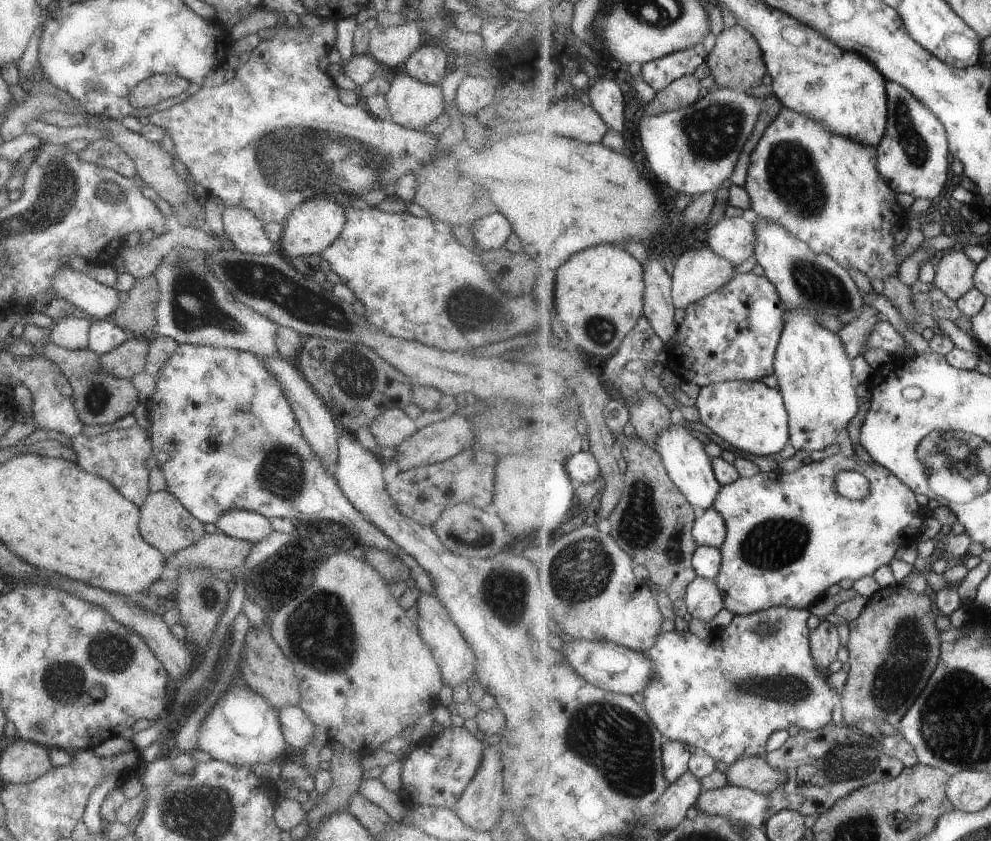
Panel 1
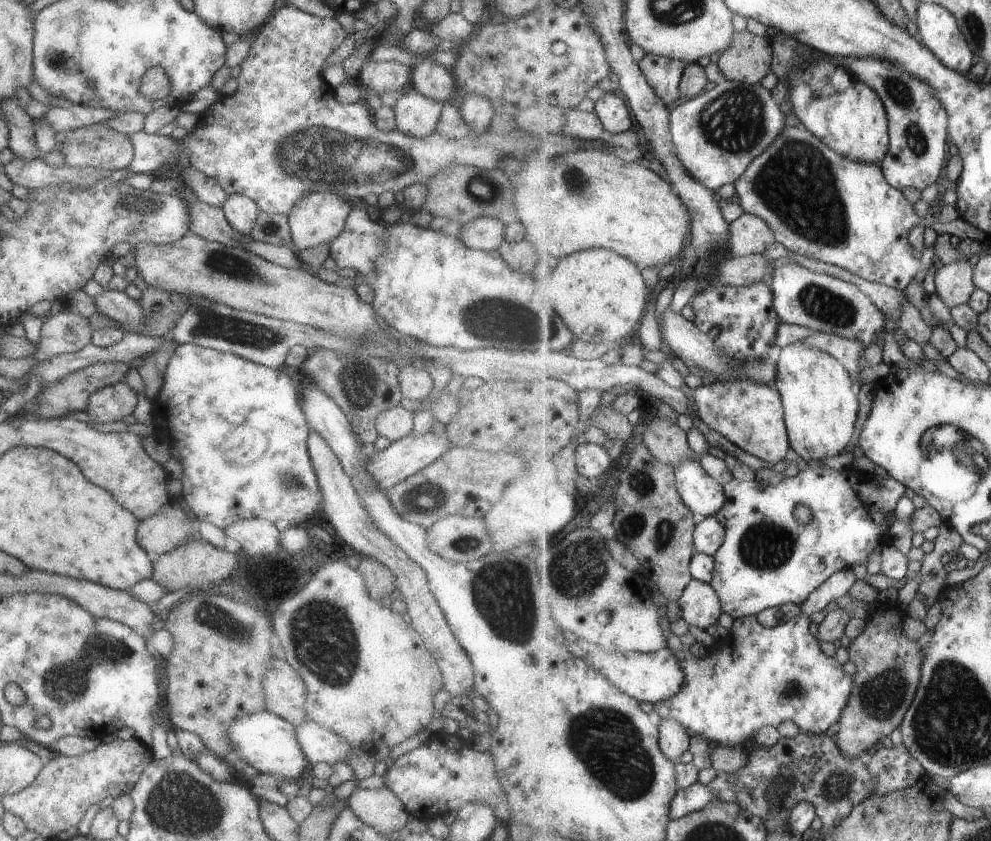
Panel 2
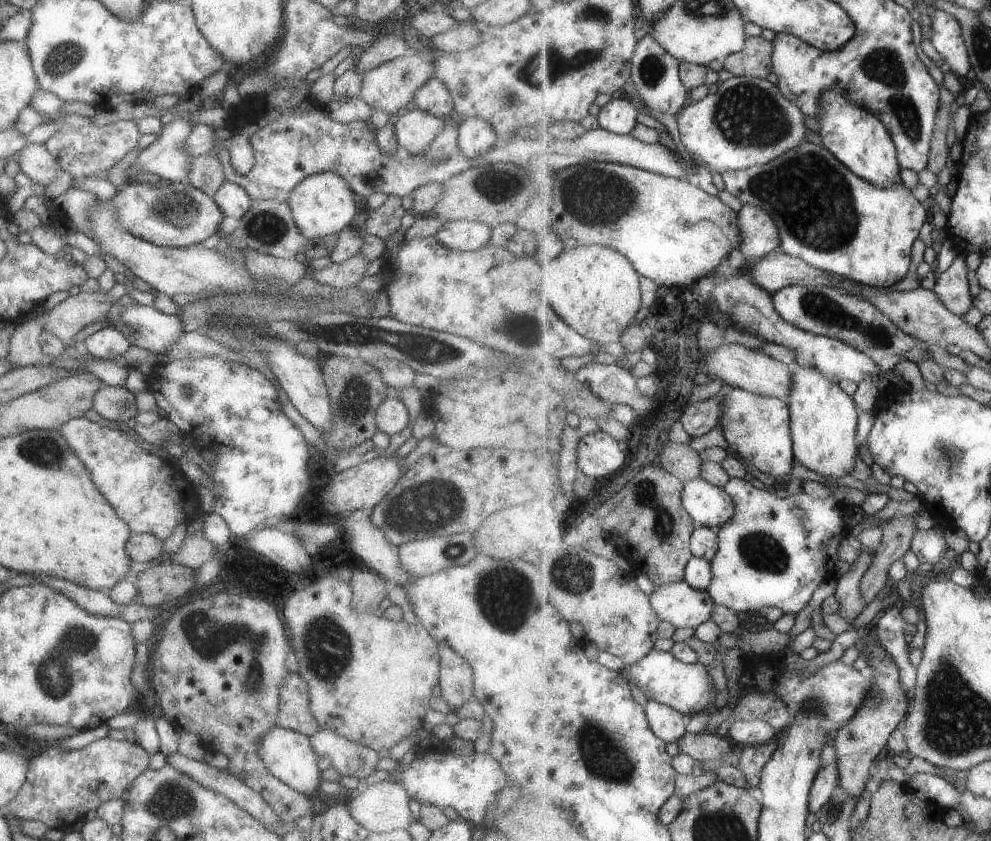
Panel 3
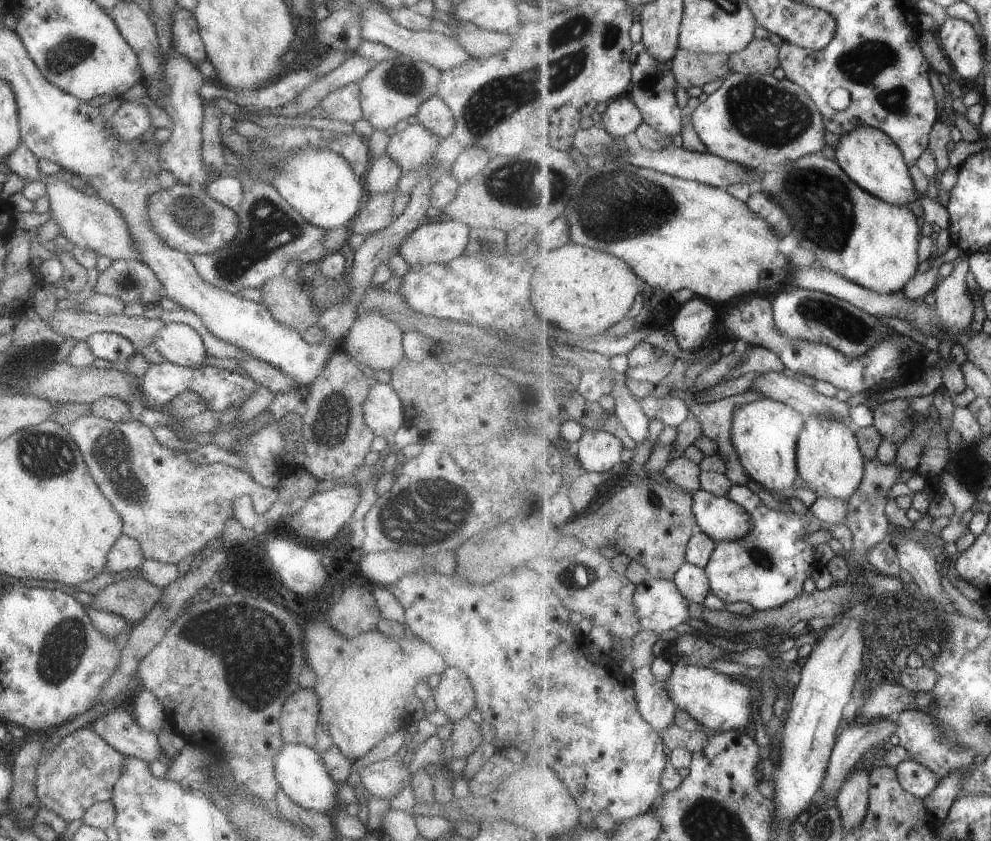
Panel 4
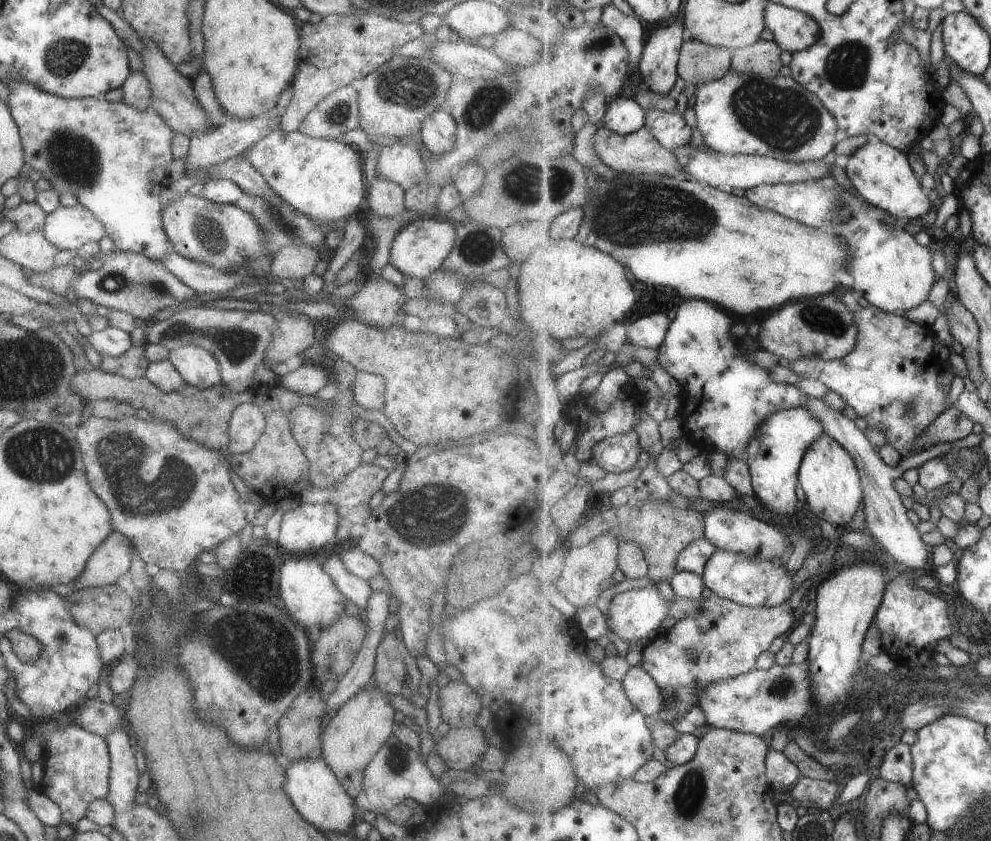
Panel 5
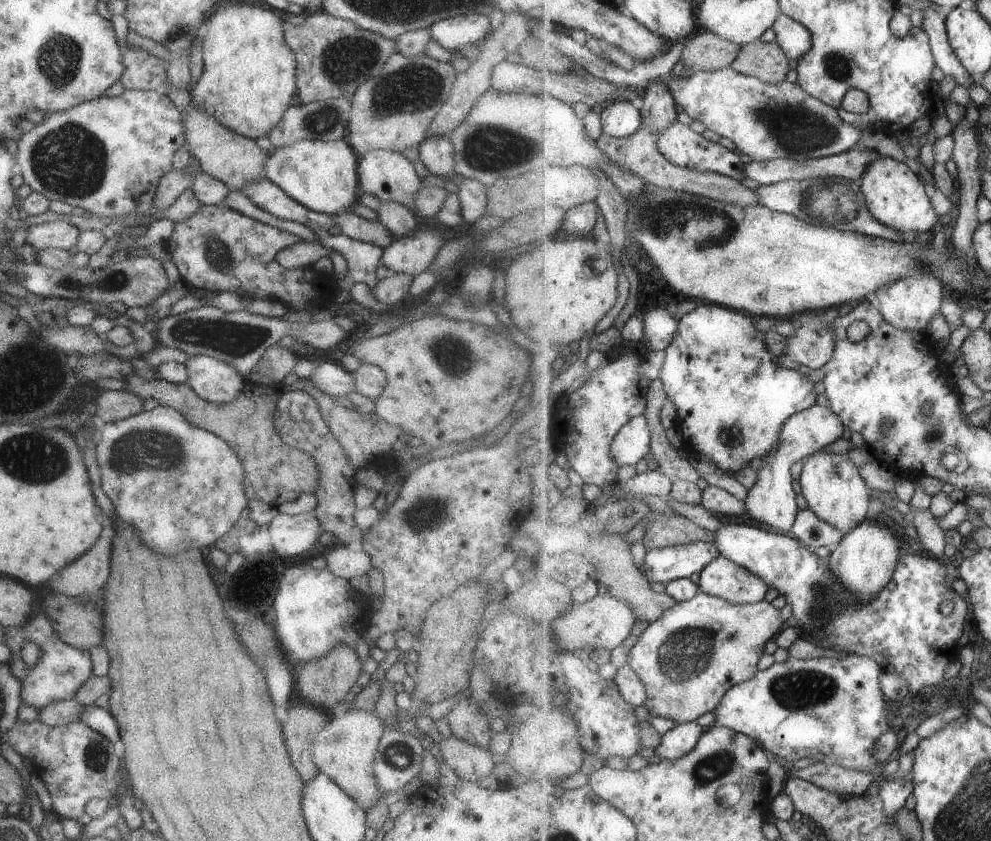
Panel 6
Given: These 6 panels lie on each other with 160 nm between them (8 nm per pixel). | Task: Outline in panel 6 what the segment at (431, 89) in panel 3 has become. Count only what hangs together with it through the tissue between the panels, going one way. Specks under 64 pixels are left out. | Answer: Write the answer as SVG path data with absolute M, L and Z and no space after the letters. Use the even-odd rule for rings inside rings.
M448 134L425 136L416 149L430 175L442 177L453 173L453 144L449 142Z

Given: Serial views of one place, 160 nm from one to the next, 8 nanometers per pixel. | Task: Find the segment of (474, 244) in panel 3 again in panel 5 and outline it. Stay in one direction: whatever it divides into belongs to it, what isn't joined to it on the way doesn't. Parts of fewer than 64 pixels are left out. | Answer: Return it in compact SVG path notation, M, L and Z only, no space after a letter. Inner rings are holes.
M426 216L414 219L399 230L397 236L393 238L393 242L389 246L389 256L387 256L388 264L391 264L402 275L419 279L425 278L425 276L438 270L441 262L451 252L453 242L455 242L455 227L456 223L443 217Z

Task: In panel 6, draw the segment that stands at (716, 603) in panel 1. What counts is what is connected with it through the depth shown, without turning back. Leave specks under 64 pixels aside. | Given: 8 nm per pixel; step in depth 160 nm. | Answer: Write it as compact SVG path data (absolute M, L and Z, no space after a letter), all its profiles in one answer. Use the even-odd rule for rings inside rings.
M607 594L597 596L585 604L575 602L565 616L553 620L549 626L559 636L559 642L565 652L575 652L585 656L585 651L582 654L583 648L604 648L611 651L623 644L622 642L625 642L631 635L631 628L636 620L637 614L633 614L633 608L627 602Z

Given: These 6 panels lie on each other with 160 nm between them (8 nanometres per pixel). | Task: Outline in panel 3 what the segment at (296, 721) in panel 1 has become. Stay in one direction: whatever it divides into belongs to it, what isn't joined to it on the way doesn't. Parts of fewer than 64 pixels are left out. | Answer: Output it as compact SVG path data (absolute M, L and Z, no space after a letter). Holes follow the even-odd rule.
M323 728L307 736L307 742L316 757L329 759L330 768L340 777L355 777L361 781L373 772L378 761L375 751Z

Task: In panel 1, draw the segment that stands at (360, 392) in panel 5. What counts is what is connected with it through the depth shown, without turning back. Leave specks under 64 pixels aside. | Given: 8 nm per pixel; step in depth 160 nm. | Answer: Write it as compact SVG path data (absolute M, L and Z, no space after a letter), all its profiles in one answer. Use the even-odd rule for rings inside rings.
M388 408L378 414L368 424L369 434L374 438L376 446L393 449L405 438L415 433L417 428L413 419L403 413L400 408Z

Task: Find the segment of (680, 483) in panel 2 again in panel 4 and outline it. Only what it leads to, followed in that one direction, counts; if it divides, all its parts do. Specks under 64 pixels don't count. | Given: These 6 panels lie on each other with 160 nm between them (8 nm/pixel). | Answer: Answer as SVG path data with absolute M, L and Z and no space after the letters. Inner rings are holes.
M700 488L693 492L692 508L701 531L718 544L741 540L753 530L751 514L728 496L715 496Z

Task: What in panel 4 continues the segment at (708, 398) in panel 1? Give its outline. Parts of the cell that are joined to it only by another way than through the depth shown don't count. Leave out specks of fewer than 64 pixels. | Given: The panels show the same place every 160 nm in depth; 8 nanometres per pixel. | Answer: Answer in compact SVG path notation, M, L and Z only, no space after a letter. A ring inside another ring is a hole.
M761 399L733 410L733 444L738 459L749 477L780 497L787 497L800 476L797 442L805 426L805 417L787 403Z

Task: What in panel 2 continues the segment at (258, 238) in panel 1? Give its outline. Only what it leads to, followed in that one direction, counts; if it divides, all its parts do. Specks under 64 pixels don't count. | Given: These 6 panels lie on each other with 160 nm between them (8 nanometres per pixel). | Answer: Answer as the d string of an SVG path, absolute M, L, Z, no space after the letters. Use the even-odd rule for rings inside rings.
M239 195L227 196L220 208L227 224L237 234L241 234L243 237L251 232L251 226L257 218L258 210L255 204L249 201L249 198Z

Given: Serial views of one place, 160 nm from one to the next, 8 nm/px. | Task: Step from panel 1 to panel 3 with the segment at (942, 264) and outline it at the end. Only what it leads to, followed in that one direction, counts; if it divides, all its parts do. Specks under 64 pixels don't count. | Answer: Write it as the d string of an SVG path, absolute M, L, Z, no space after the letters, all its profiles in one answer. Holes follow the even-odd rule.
M957 254L952 265L943 273L934 285L934 292L939 299L948 307L952 314L965 316L973 308L973 296L969 290L969 280L967 280L966 256Z

